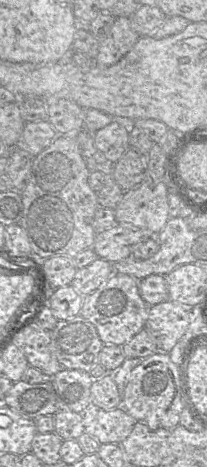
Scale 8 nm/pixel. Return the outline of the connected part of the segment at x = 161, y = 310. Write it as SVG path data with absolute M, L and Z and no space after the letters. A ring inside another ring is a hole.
M170 299L149 306L145 329L157 351L169 353L186 332L190 323L190 308Z

